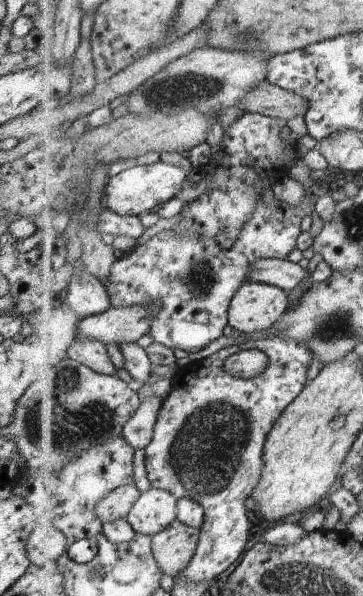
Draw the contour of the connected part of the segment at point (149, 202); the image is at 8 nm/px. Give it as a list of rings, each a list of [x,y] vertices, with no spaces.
[[[160,161],[152,165],[136,166],[108,178],[102,198],[104,207],[118,215],[137,216],[178,195],[182,185],[186,184],[186,171],[182,167]]]

